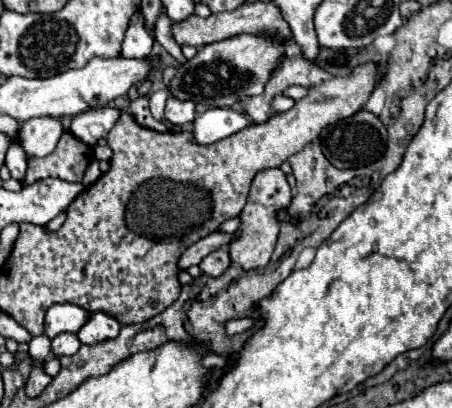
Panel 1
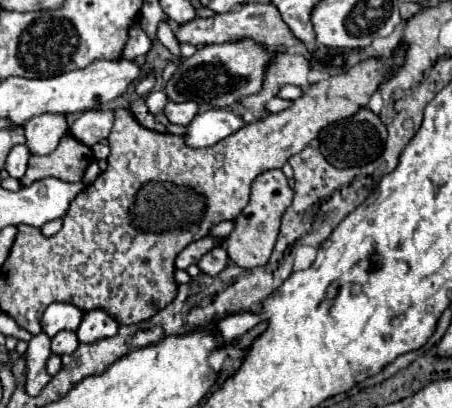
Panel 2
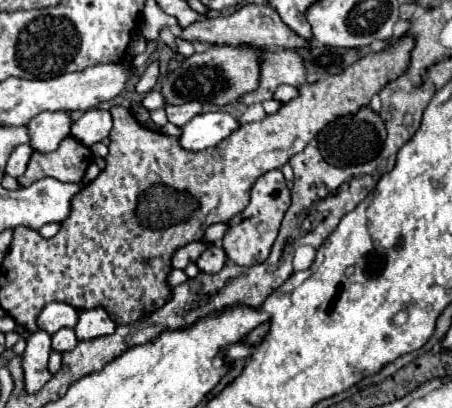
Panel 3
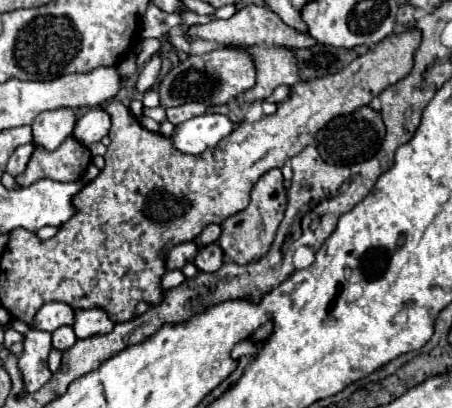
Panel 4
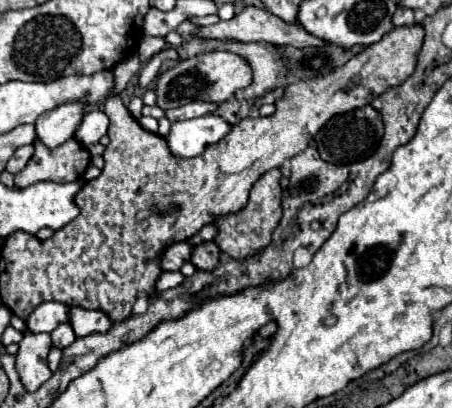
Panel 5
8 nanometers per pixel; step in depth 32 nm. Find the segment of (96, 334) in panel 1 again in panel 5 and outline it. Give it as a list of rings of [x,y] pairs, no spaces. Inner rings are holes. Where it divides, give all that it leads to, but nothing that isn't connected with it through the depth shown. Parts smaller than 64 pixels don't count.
[[[70,308],[70,326],[78,338],[108,332],[112,328],[110,318],[102,310],[86,310],[86,308]]]

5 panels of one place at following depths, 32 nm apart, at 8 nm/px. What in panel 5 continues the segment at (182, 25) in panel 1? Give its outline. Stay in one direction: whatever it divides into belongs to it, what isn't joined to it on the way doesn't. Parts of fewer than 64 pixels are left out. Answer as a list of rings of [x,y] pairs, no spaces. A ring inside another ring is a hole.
[[[246,6],[240,14],[236,14],[232,20],[224,22],[216,22],[212,26],[200,26],[196,30],[196,36],[202,36],[206,40],[234,40],[234,42],[264,42],[264,44],[274,44],[274,46],[294,46],[294,48],[306,48],[306,46],[324,46],[324,42],[320,42],[318,38],[314,38],[312,34],[308,34],[306,30],[302,30],[300,26],[290,26],[284,20],[280,20],[278,16],[274,16],[272,12],[264,10],[264,8],[256,8],[256,6]]]

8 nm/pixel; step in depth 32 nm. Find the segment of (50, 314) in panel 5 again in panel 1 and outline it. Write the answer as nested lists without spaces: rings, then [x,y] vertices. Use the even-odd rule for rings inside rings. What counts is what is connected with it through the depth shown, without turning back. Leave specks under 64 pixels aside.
[[[54,304],[46,312],[46,336],[56,338],[62,332],[78,334],[80,328],[90,320],[90,312],[76,306],[76,304]]]

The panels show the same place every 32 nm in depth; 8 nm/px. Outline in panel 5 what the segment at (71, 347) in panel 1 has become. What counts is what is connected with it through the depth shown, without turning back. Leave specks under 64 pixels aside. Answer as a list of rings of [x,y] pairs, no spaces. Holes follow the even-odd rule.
[[[60,324],[50,336],[52,336],[52,346],[54,346],[54,348],[60,348],[60,350],[68,348],[68,346],[76,340],[70,324]]]

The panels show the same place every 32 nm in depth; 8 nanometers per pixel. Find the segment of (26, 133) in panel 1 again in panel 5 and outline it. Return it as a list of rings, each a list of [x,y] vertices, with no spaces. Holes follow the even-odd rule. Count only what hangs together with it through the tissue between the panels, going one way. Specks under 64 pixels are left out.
[[[62,104],[50,112],[44,112],[34,122],[36,140],[48,148],[60,146],[64,140],[72,138],[80,120],[84,104]]]

